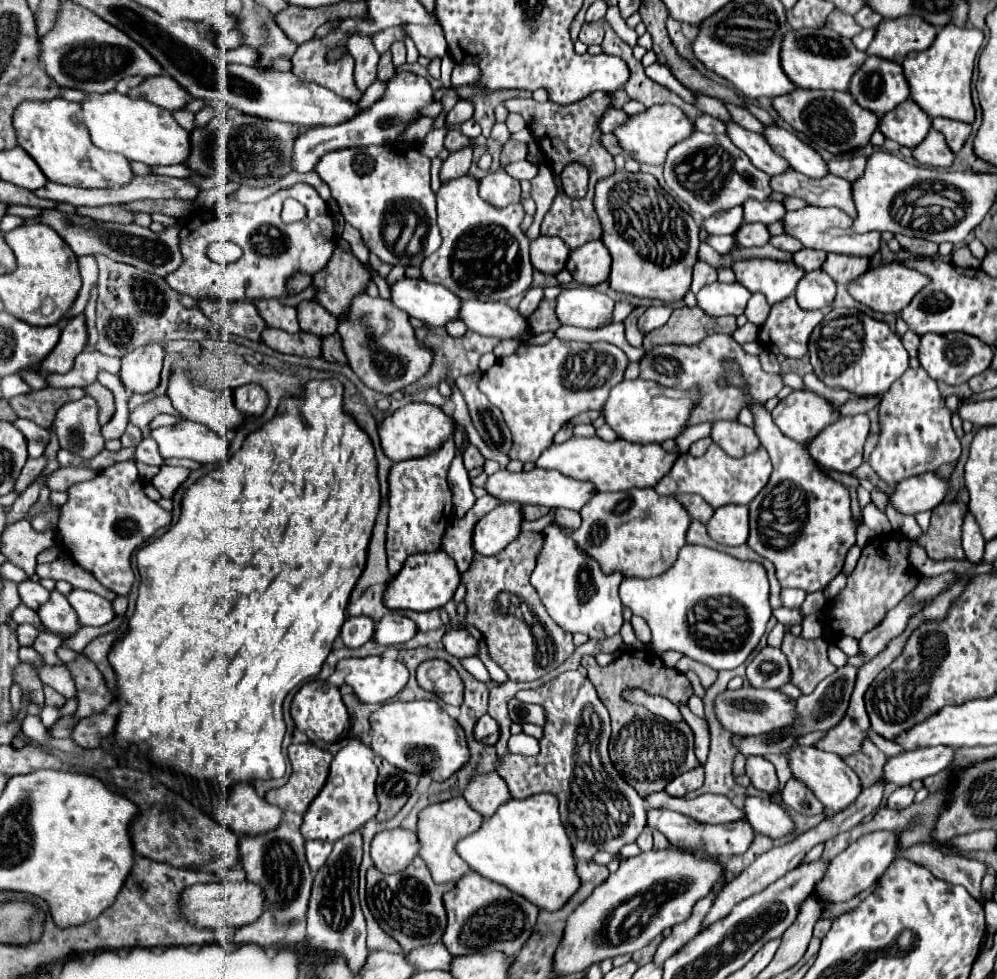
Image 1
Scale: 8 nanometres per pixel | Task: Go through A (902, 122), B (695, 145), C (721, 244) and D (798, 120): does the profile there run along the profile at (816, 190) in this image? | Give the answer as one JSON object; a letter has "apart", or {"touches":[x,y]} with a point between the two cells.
{"A":"apart","B":{"touches":[770,185]},"C":"apart","D":"apart"}

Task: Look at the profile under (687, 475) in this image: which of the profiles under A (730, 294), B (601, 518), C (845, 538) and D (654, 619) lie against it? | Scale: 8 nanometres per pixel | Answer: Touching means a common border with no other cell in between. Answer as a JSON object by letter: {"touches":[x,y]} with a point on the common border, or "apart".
{"A":"apart","B":{"touches":[660,494]},"C":{"touches":[770,474]},"D":"apart"}

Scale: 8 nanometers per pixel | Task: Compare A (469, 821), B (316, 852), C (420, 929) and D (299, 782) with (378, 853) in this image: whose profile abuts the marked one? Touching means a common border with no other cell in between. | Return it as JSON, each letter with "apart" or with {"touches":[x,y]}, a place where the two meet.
{"A":{"touches":[418,843]},"B":"apart","C":{"touches":[393,873]},"D":"apart"}

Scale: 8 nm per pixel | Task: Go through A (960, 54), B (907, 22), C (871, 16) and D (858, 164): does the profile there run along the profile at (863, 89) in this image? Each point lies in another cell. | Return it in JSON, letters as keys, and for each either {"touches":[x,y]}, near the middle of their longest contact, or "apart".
{"A":{"touches":[905,80]},"B":{"touches":[885,58]},"C":"apart","D":"apart"}

